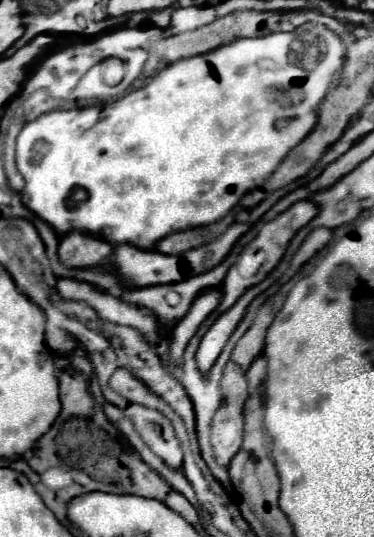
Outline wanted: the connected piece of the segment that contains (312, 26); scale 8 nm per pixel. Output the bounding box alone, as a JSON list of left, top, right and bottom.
[16,22,346,250]

